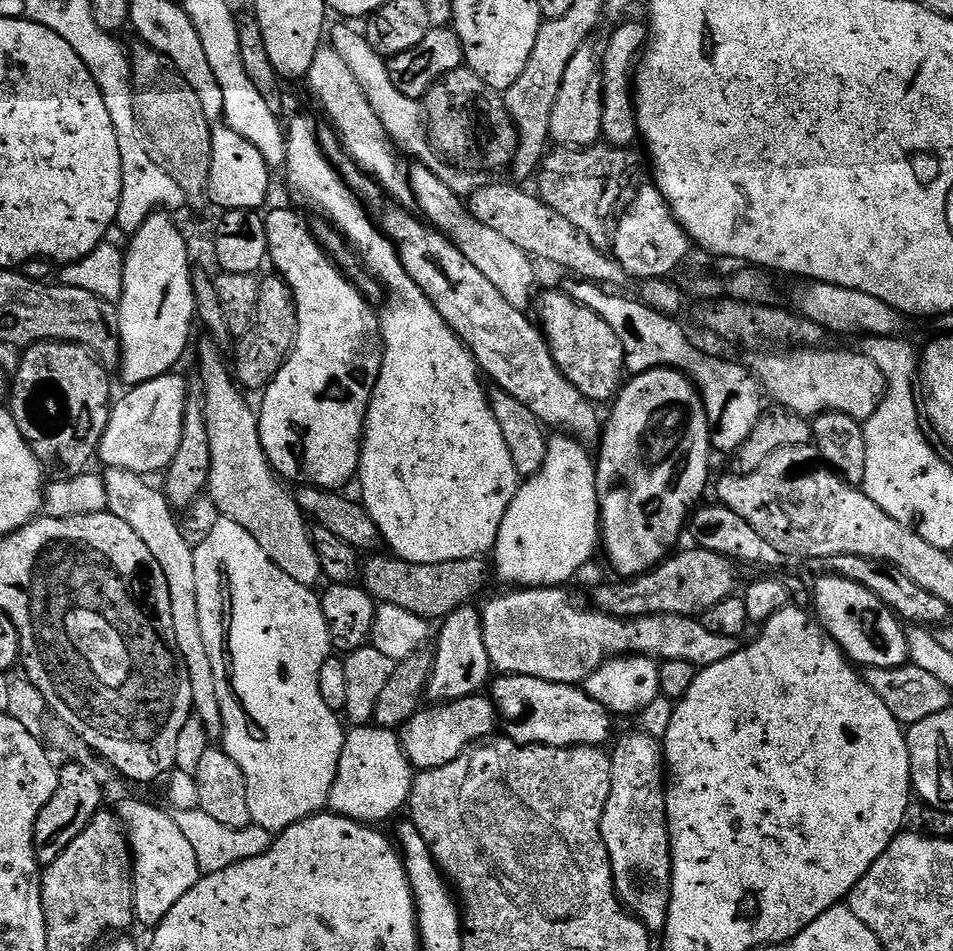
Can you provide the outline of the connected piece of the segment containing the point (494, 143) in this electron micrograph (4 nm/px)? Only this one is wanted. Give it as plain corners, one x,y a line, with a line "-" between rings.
472,68
450,70
422,97
422,103
433,147
458,169
472,166
479,156
484,168
504,168
513,163
520,142
516,121
504,104
503,95
489,88

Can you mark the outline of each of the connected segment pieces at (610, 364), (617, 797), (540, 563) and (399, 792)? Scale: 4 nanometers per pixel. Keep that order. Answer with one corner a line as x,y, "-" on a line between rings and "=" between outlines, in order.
564,290
545,294
540,304
540,320
548,349
565,378
587,400
611,401
619,393
626,376
624,351
622,342
618,342
618,334
614,334
614,330
610,330
608,323
594,314
594,310
582,306
=
635,730
620,741
615,741
616,749
611,749
612,789
610,798
602,814
600,829
606,842
606,850
612,863
612,881
616,887
616,897
624,905
628,915
643,924
649,933
659,933
668,921
670,898
672,897
672,843
668,832
666,814
666,765
661,741
647,736
642,730
=
552,434
547,437
548,449
546,450
546,458
542,462
542,466
535,472
533,476
527,477
521,483
520,489
514,494
514,498
510,502
510,506
506,510
506,518
502,518
502,526
498,530
498,538
494,549
494,557
496,556
496,564
494,560
494,572
505,580
505,585
515,586
518,588
558,588
567,585
567,580
572,580
576,576
579,568
584,568
592,560
592,555
598,552
602,544
600,535
600,503
598,502
598,494
596,493
596,465
593,457
588,457
589,449
581,444
579,440
567,434
=
356,726
345,735
342,746
342,758
338,762
338,770
334,778
334,786
330,790
327,807
337,816
345,816
356,820
359,824
380,826
383,820
388,820
399,808
408,803
408,795
412,793
414,769
400,744
400,737
393,729
377,728
375,726

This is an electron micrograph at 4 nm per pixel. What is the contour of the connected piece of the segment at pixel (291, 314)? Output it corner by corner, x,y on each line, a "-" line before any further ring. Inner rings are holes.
279,274
271,275
260,280
258,318
254,318
254,326
250,330
250,334
239,337
238,343
235,345
237,348
234,379
241,389
247,390
249,393
256,391
259,393
267,388
268,383
278,374
278,370
282,370
282,366
292,353
292,348
296,345
298,310
294,302
294,294

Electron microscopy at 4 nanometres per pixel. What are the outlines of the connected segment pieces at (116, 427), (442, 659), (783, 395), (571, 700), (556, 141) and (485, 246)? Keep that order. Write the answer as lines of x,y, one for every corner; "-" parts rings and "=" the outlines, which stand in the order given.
177,374
159,376
150,382
129,387
124,397
117,399
110,409
108,425
100,439
98,460
108,468
131,472
163,473
174,462
186,418
190,389
=
472,606
451,612
439,625
435,640
436,648
434,647
432,658
432,676
428,679
427,699
436,704
449,704
467,696
477,695
483,689
480,687
489,683
494,672
486,650
480,612
472,609
=
827,347
802,348
799,350
784,350
779,354
756,354
750,363
751,371
760,382
761,389
772,395
773,405
779,406
785,412
793,412
805,418
815,418
824,412
841,412
850,414
850,418
861,422
870,418
878,409
885,393
884,380
881,371
870,362
859,350
843,352
836,348
827,352
=
504,674
496,679
490,684
490,699
497,717
502,721
503,735
514,743
541,744
551,748
599,748
607,745
608,739
613,739
613,714
581,687
529,676
=
589,42
580,47
578,50
578,54
574,54
574,58
570,58
570,66
566,66
566,75
562,78
562,90
558,90
558,99
554,102
554,114
550,114
550,130
548,131
551,143
553,145
559,146
561,148
589,148
592,144
601,143
602,140
602,131
604,128
604,70
602,67
602,52
601,49
598,47
597,49
594,46
595,43
=
419,162
412,165
413,168
407,169
408,184
412,188
414,204
421,208
419,211
427,221
447,234
460,247
462,254
466,254
466,258
474,262
475,268
482,270
482,275
510,301
510,306
531,309
532,291
536,288
535,266
537,267
533,257
527,256
519,246
514,246
514,242
498,234
498,230
493,230
490,226
482,226
482,222
478,222
478,218
472,216
467,203
456,196
455,192
450,190
450,187
446,186
446,183
442,182
426,165

